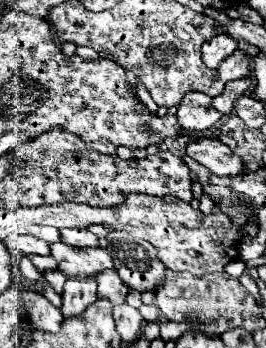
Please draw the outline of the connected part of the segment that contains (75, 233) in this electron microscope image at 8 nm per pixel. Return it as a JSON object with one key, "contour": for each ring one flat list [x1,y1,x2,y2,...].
{"contour":[[63,228,61,240,73,248,97,248,99,246,99,238,85,228]]}

